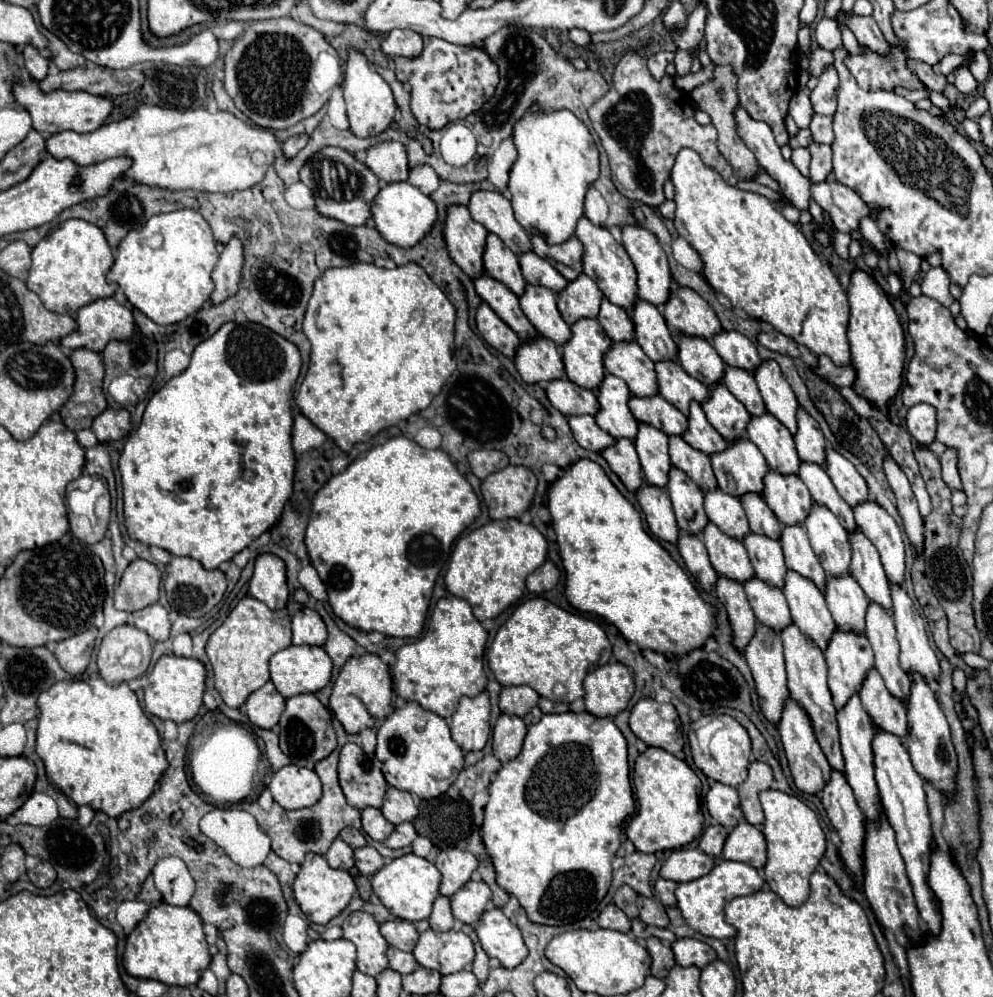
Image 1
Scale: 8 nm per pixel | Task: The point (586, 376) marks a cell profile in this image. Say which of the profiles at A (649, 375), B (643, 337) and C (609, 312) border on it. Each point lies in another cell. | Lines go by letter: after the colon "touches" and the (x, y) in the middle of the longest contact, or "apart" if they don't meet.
A: touches (604, 358)
B: apart
C: touches (604, 330)

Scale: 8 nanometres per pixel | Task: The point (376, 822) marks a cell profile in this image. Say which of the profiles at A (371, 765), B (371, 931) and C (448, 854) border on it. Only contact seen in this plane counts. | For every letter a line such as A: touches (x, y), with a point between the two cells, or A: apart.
A: touches (370, 806)
B: apart
C: apart

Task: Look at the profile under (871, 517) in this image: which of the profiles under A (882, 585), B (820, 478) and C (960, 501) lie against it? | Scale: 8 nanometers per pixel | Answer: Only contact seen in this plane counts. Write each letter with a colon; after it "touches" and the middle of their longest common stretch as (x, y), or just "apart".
A: touches (878, 554)
B: touches (854, 519)
C: apart

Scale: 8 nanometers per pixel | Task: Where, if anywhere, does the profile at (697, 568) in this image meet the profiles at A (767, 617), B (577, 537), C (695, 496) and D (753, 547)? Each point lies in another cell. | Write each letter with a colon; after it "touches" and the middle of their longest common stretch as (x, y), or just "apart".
A: apart
B: touches (689, 574)
C: touches (689, 533)
D: apart

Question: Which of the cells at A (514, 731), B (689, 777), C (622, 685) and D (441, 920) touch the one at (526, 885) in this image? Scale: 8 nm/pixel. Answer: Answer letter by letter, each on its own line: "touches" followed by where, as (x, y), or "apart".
A: touches (521, 748)
B: touches (635, 802)
C: touches (596, 716)
D: apart

